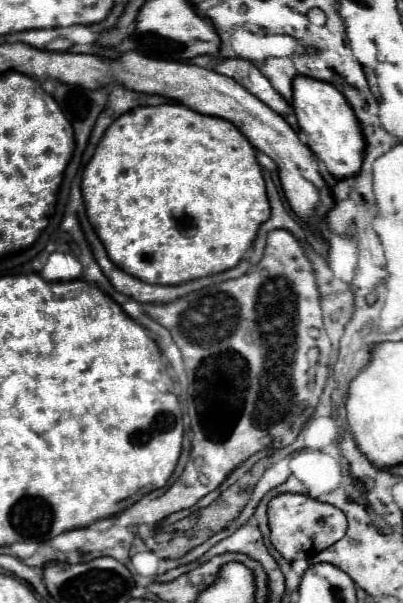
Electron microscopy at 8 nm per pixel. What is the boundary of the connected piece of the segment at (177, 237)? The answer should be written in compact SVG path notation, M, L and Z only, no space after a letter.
M164 103L158 107L136 107L134 111L120 115L106 129L90 163L84 169L82 195L84 195L88 219L94 225L100 241L104 243L108 257L118 267L122 267L122 271L130 271L130 275L134 275L146 283L184 283L190 279L214 275L214 273L226 271L230 267L236 267L240 263L240 259L246 255L246 251L252 247L252 241L256 237L258 227L270 217L262 169L254 157L254 147L250 145L250 141L230 121L220 119L220 117L208 117L208 115L194 113L188 107L178 105L178 103Z

